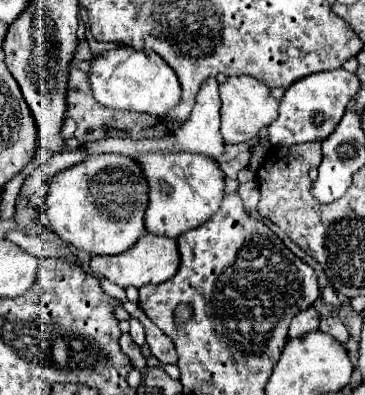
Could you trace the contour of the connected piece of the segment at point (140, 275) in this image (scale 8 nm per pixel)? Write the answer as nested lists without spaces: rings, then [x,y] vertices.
[[[144,234],[138,244],[134,244],[130,250],[116,254],[116,256],[92,256],[90,260],[90,270],[96,276],[104,276],[108,280],[112,280],[114,284],[128,288],[128,286],[136,286],[142,288],[144,284],[162,284],[168,278],[172,278],[178,270],[180,264],[180,254],[176,248],[176,240],[174,238],[166,238],[166,236],[154,236],[154,234]]]

